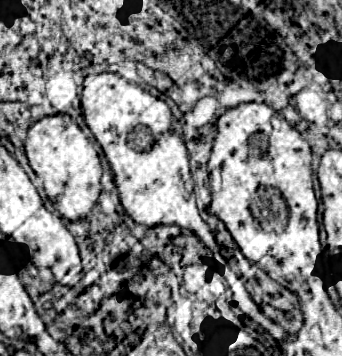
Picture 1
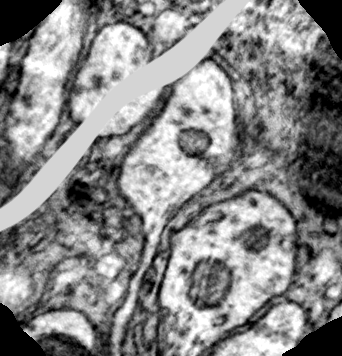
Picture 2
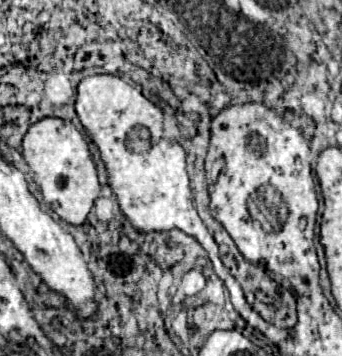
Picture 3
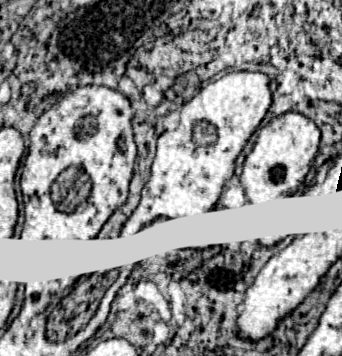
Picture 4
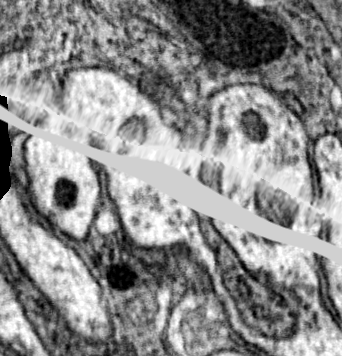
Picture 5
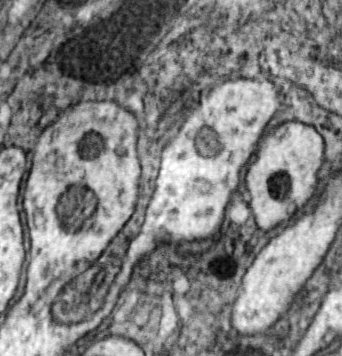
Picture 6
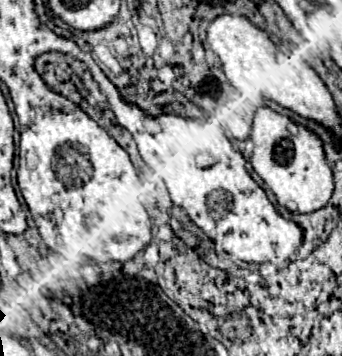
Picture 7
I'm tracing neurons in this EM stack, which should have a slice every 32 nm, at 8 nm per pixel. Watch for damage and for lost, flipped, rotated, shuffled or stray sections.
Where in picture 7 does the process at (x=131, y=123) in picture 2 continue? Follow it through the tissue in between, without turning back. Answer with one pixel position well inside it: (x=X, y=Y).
(x=290, y=157)

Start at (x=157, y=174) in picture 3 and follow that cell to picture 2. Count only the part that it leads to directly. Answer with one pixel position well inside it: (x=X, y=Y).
(x=159, y=176)

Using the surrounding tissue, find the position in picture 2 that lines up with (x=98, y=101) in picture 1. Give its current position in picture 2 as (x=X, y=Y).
(x=200, y=85)

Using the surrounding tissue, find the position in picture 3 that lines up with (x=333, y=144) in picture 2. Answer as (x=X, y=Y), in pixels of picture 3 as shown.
(x=225, y=27)

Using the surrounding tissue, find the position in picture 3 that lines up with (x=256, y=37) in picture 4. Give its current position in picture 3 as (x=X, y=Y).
(x=88, y=43)

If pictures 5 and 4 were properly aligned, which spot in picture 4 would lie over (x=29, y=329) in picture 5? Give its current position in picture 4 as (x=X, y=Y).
(x=313, y=341)

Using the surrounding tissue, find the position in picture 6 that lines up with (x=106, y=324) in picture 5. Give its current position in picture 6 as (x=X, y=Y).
(x=238, y=314)

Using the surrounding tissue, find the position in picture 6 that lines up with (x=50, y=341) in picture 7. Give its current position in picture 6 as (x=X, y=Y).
(x=24, y=28)

